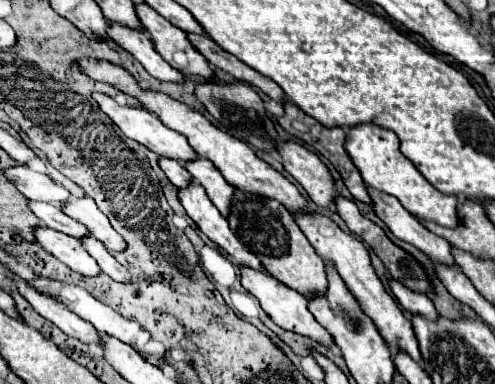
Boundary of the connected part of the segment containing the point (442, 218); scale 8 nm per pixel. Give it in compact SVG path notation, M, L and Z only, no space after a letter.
M370 123L352 127L346 137L346 151L362 173L366 185L394 195L404 205L404 209L408 209L418 219L434 221L444 227L458 227L458 199L454 195L440 193L436 187L430 185L426 177L422 177L422 173L400 153L398 137L392 131Z

